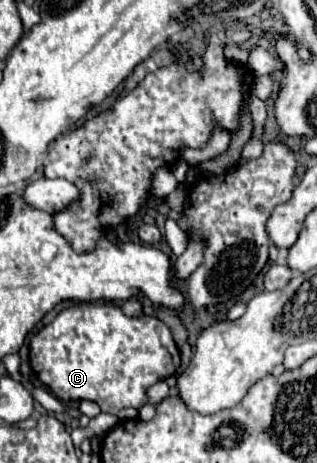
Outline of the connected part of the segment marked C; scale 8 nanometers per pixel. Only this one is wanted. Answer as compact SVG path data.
M79 302L60 312L40 337L34 337L30 365L58 399L88 399L98 403L104 413L116 415L122 407L146 405L146 389L176 373L180 351L170 329L158 317L126 317L119 306Z

